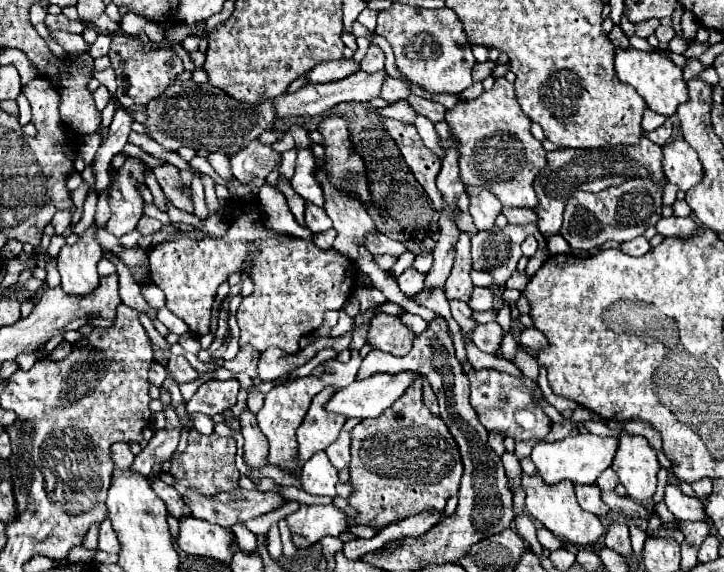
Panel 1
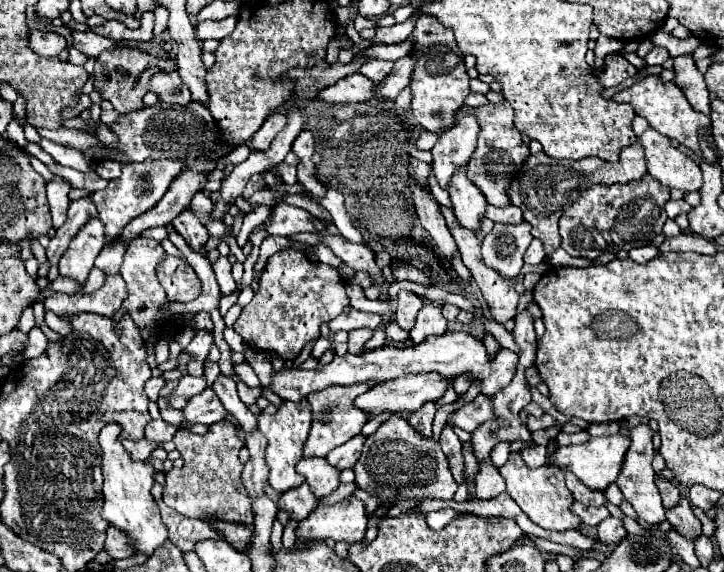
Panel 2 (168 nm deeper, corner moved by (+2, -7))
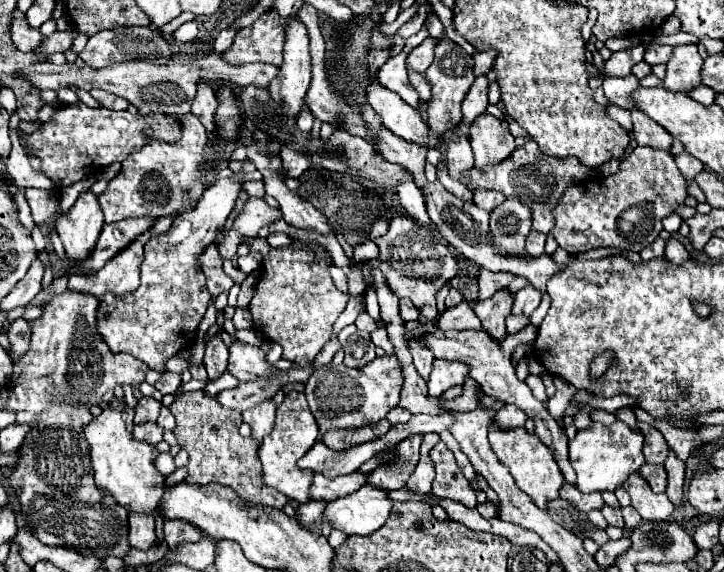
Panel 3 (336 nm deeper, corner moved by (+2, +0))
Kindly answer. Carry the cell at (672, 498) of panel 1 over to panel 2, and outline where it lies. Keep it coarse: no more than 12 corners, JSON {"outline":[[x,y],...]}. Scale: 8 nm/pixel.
{"outline":[[655,478],[667,510],[677,506],[681,492],[675,482]]}

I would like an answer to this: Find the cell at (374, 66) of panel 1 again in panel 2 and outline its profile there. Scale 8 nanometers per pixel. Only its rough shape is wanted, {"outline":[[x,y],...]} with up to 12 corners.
{"outline":[[377,60],[361,66],[361,74],[383,82],[393,70],[393,62]]}

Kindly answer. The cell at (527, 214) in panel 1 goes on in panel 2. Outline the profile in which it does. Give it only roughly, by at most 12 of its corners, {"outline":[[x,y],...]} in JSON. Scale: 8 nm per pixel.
{"outline":[[487,206],[485,216],[493,222],[523,222],[523,212],[515,206]]}

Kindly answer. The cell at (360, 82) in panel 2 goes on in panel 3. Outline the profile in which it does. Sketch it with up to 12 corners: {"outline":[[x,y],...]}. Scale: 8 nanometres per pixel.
{"outline":[[375,81],[365,99],[395,135],[437,145],[421,113]]}

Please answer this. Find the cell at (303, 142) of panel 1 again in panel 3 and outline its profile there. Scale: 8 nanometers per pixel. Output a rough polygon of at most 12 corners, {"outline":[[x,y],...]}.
{"outline":[[303,107],[297,117],[299,131],[309,133],[315,117]]}

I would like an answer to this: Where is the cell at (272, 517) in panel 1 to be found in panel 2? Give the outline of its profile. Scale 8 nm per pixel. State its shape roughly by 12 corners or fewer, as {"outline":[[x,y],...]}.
{"outline":[[161,508],[169,540],[183,552],[219,538],[207,522]]}

